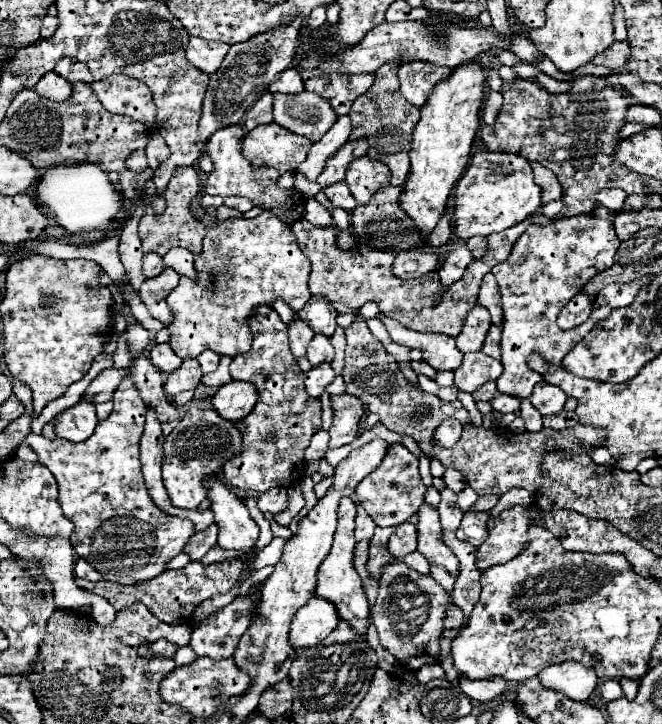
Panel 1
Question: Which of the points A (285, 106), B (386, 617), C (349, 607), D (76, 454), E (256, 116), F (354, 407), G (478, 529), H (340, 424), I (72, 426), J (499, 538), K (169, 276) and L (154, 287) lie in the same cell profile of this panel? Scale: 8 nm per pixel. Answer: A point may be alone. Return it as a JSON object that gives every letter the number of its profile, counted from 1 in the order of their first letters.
{"A":1,"B":2,"C":3,"D":4,"E":5,"F":6,"G":7,"H":6,"I":8,"J":9,"K":10,"L":10}

